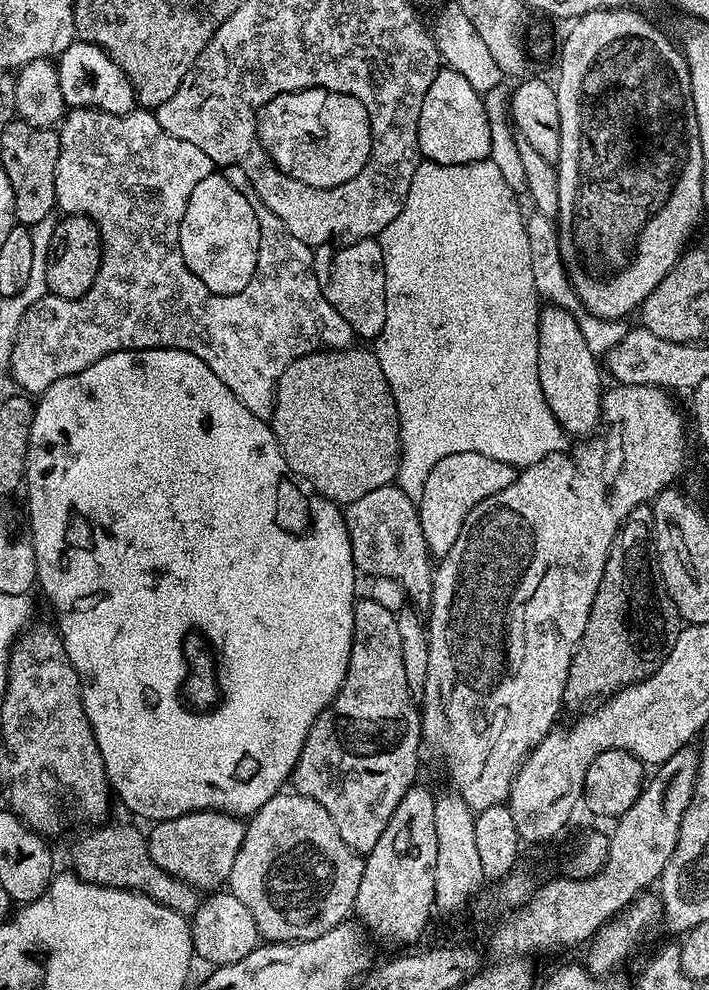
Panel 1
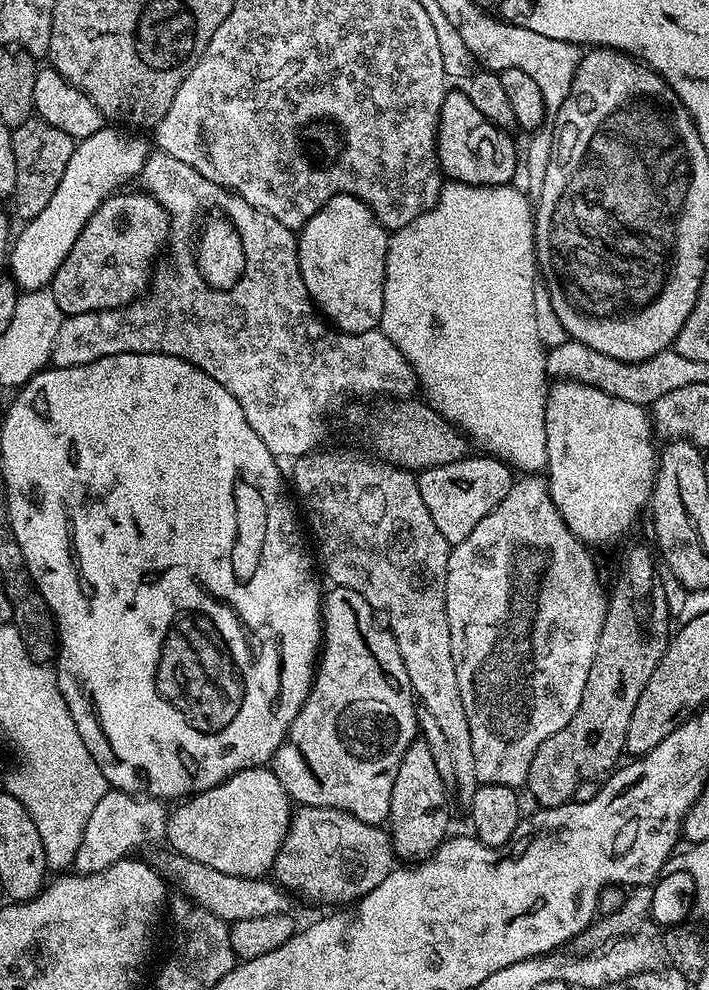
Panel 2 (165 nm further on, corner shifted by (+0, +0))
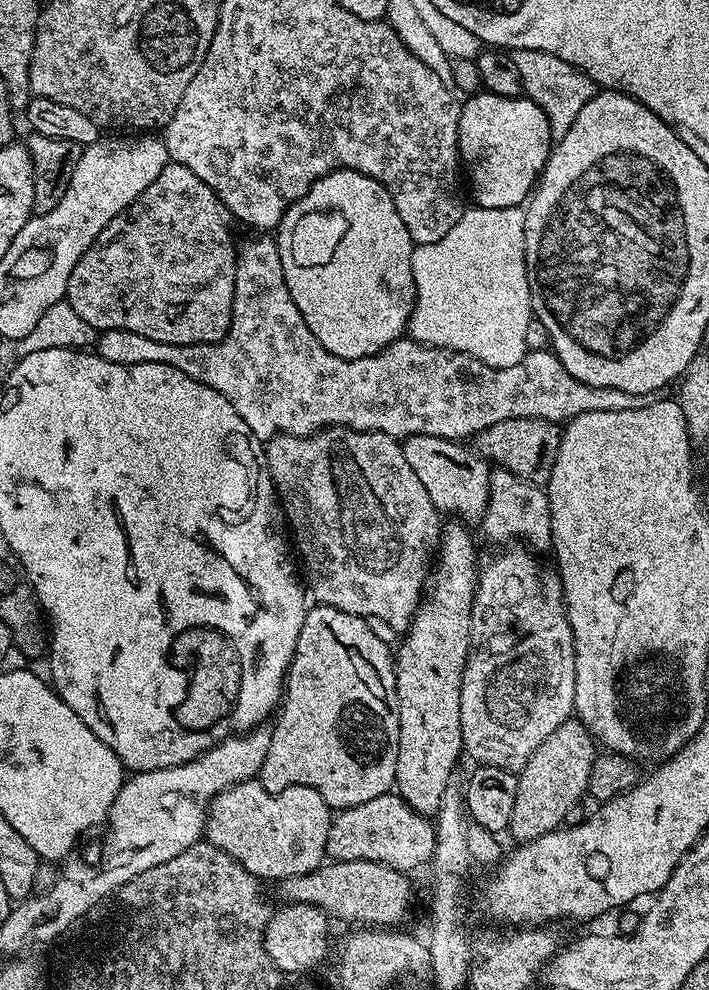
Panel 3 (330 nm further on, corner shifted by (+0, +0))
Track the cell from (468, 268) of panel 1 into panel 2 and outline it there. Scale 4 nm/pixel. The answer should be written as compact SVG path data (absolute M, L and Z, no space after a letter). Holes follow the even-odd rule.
M448 182L441 187L440 197L428 212L421 212L410 226L395 229L389 235L386 250L386 278L384 279L384 309L379 331L394 342L410 364L419 387L424 388L423 399L448 423L456 425L465 436L481 444L497 460L504 461L524 474L540 474L547 469L546 458L546 349L538 338L534 323L534 286L538 283L536 266L536 226L534 208L529 197L519 193L511 184L498 186L470 186Z

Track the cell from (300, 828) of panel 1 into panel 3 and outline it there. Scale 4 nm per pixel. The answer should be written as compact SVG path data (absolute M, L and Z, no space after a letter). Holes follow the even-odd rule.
M387 792L370 802L339 809L332 817L327 855L333 861L365 860L397 868L408 874L419 864L427 865L436 849L436 826L418 814L398 794Z

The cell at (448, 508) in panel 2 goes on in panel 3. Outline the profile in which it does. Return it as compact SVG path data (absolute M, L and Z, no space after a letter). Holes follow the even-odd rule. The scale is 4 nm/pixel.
M426 434L407 437L402 447L406 462L410 462L414 474L418 474L422 487L426 489L426 494L430 494L430 502L434 502L437 512L449 512L452 515L449 517L464 522L479 521L483 517L487 510L491 471L489 465L471 447L455 440Z

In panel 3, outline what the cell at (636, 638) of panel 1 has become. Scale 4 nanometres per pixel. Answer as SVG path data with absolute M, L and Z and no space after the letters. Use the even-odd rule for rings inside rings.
M569 718L566 722L562 722L562 726L558 726L558 730L554 730L554 734L550 734L550 738L546 738L546 742L542 742L542 746L538 746L538 750L534 750L534 754L530 754L526 766L520 769L516 777L518 790L514 798L514 811L510 814L510 822L507 826L507 831L512 832L516 842L527 842L534 838L542 838L542 834L550 834L567 821L564 819L567 818L568 811L580 799L585 799L590 774L597 755L597 741L588 731L588 727L578 718Z

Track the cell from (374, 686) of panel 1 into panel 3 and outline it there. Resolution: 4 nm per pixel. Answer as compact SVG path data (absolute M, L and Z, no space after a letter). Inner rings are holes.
M316 604L309 607L304 614L302 630L298 634L296 649L292 655L292 661L288 663L288 675L282 693L282 703L275 717L276 728L271 729L270 750L266 752L266 762L260 767L260 785L270 794L277 796L282 790L290 786L310 786L322 794L328 807L333 810L358 806L362 802L370 802L370 798L378 798L382 794L392 792L396 783L396 767L398 766L398 698L396 697L396 666L394 663L394 652L388 644L371 628L365 617L346 614L346 610L338 610L334 606Z

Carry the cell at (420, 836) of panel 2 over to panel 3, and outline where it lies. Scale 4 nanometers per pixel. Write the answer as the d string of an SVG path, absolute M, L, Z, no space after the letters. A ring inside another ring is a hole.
M448 522L441 527L440 542L434 553L420 608L412 619L408 631L403 633L400 649L394 652L396 666L396 697L398 698L398 766L395 791L418 814L432 818L442 806L442 794L453 783L452 771L464 752L462 722L460 721L460 687L464 662L472 647L472 603L476 597L478 560L476 544L467 523Z

